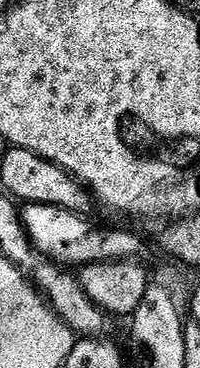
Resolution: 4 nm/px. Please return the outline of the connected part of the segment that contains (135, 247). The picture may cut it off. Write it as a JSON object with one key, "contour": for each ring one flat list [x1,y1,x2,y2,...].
{"contour":[[27,204,21,209,20,215,34,251,42,253,55,264,81,266,101,260,134,260,142,252,142,240,136,233,125,232,122,228,102,233,96,225,86,221,85,215,69,212,67,208]]}

